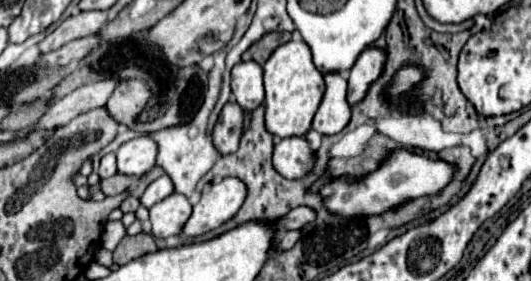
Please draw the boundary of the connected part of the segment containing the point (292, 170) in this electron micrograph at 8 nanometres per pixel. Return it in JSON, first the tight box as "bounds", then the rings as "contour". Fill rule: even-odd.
{"bounds":[273,138,315,180],"contour":[[[283,138],[275,144],[273,166],[281,176],[289,180],[303,178],[315,166],[315,152],[311,150],[307,138]]]}

